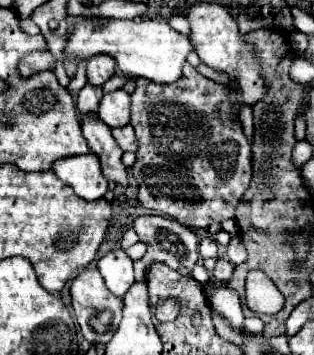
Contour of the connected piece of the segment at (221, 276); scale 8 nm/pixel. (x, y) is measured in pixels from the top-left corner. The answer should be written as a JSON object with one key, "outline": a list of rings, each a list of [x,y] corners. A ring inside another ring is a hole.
{"outline":[[[218,257],[218,259],[216,259],[216,267],[214,267],[214,271],[216,271],[216,281],[228,283],[228,281],[232,279],[234,265],[232,265],[228,259],[224,259],[224,257]]]}

